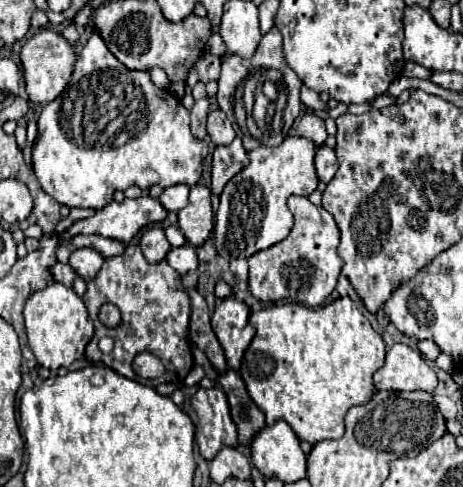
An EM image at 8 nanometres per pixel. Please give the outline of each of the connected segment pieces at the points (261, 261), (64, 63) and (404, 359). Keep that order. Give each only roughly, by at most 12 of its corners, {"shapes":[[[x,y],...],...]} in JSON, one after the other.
{"shapes":[[[290,197],[290,235],[248,259],[262,303],[318,307],[344,261],[334,217]],[[42,29],[20,61],[28,99],[46,105],[68,85],[76,55]],[[394,343],[374,373],[376,389],[434,391],[418,349]]]}

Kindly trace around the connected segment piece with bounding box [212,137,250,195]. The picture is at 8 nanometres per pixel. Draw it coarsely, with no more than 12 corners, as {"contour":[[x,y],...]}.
{"contour":[[238,137],[216,147],[212,193],[220,195],[230,177],[250,163]]}

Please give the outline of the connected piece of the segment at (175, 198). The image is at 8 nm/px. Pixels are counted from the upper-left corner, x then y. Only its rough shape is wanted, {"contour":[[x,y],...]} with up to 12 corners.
{"contour":[[188,185],[164,189],[160,203],[178,213],[188,203]]}

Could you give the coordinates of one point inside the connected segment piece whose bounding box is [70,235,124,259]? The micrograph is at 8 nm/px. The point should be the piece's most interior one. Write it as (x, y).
(107, 248)

